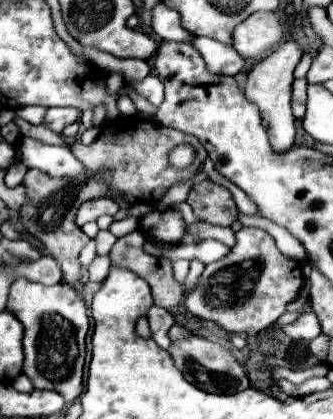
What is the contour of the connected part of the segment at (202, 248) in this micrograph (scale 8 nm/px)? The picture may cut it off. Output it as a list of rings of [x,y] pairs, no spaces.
[[[201,241],[201,243],[185,243],[181,247],[177,247],[175,251],[169,253],[169,259],[197,259],[201,263],[213,263],[217,259],[221,259],[221,255],[225,255],[225,251],[229,251],[223,243],[219,241]]]

